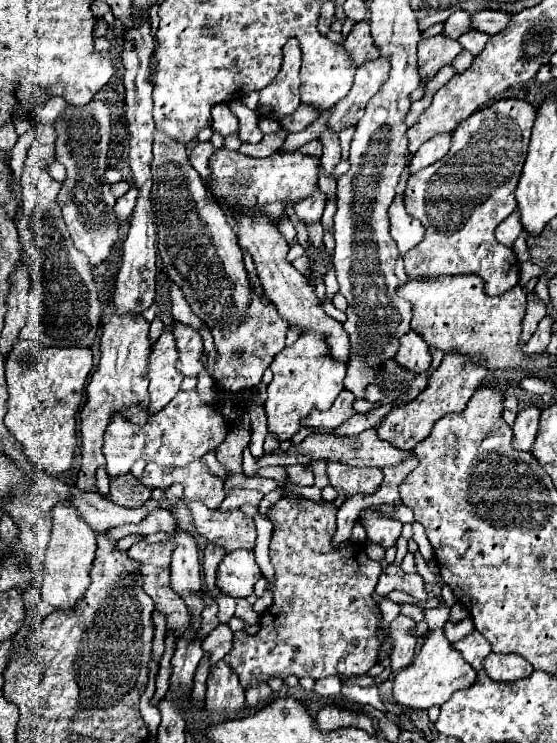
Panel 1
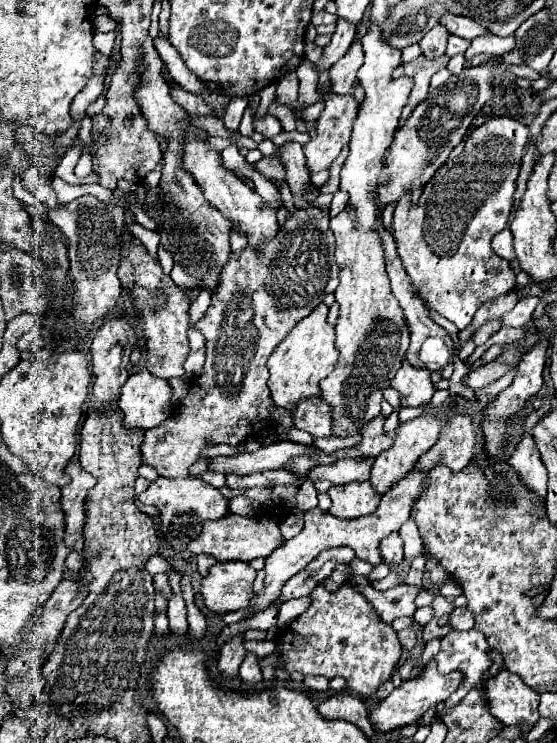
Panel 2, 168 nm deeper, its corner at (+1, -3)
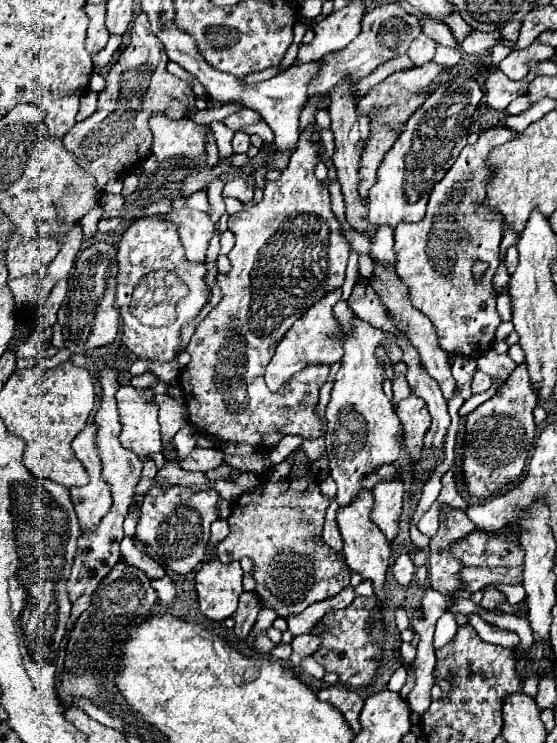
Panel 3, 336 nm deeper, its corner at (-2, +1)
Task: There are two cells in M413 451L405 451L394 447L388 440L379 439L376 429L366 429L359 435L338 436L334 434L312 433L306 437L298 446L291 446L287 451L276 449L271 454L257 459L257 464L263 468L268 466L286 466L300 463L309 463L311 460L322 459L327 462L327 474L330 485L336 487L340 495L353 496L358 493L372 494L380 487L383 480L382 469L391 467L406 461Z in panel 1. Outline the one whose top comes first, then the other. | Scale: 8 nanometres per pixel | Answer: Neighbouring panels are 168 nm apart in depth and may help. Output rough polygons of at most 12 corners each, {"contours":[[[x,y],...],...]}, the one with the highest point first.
{"contours":[[[312,433],[287,451],[257,459],[263,468],[329,459],[360,467],[391,467],[413,451],[359,435]],[[327,460],[330,485],[344,496],[375,493],[378,467]]]}

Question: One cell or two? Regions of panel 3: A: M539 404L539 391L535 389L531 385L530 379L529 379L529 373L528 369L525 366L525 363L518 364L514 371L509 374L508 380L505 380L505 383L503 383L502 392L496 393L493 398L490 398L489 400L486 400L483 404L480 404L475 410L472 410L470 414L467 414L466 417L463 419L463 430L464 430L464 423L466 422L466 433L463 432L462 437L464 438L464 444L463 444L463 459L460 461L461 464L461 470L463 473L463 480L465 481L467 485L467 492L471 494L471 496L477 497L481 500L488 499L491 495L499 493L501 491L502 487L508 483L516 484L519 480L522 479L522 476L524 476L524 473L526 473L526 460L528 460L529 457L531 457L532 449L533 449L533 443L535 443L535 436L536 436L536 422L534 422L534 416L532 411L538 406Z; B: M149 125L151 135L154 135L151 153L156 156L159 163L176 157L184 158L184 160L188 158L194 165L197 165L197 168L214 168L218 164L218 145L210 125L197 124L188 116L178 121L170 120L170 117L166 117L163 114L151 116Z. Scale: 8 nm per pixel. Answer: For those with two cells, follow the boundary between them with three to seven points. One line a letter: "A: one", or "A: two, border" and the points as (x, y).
A: one
B: two, border (206, 125), (206, 146), (206, 166)

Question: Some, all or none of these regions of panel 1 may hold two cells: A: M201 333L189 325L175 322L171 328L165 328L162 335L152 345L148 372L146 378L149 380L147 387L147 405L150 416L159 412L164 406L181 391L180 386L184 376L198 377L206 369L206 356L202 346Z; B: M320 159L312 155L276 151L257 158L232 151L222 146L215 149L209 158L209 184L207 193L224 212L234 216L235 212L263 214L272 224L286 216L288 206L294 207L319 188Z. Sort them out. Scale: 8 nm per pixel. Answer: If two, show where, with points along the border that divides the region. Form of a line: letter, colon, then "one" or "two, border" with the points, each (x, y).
A: two, border (172, 327), (178, 352), (177, 367), (183, 376)
B: one

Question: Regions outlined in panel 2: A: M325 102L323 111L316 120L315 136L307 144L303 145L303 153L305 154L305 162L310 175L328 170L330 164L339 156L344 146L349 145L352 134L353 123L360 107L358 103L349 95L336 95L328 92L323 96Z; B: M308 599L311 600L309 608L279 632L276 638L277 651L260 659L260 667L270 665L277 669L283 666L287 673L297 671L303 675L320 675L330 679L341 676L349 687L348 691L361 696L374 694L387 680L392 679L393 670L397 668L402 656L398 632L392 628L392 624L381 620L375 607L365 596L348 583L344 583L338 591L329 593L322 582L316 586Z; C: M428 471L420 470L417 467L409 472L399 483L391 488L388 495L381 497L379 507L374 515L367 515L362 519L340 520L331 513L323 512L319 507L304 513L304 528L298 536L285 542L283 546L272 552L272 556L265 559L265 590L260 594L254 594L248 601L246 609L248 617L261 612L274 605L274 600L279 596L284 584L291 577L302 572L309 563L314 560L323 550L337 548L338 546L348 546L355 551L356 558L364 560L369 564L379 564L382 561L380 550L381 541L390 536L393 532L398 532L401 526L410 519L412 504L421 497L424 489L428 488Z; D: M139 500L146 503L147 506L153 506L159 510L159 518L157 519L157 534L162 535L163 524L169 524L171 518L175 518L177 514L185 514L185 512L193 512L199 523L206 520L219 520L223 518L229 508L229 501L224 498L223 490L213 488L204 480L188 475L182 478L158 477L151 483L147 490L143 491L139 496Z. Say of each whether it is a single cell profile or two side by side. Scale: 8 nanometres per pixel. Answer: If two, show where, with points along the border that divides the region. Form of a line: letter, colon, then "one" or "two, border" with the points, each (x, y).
A: one
B: one
C: one
D: one

